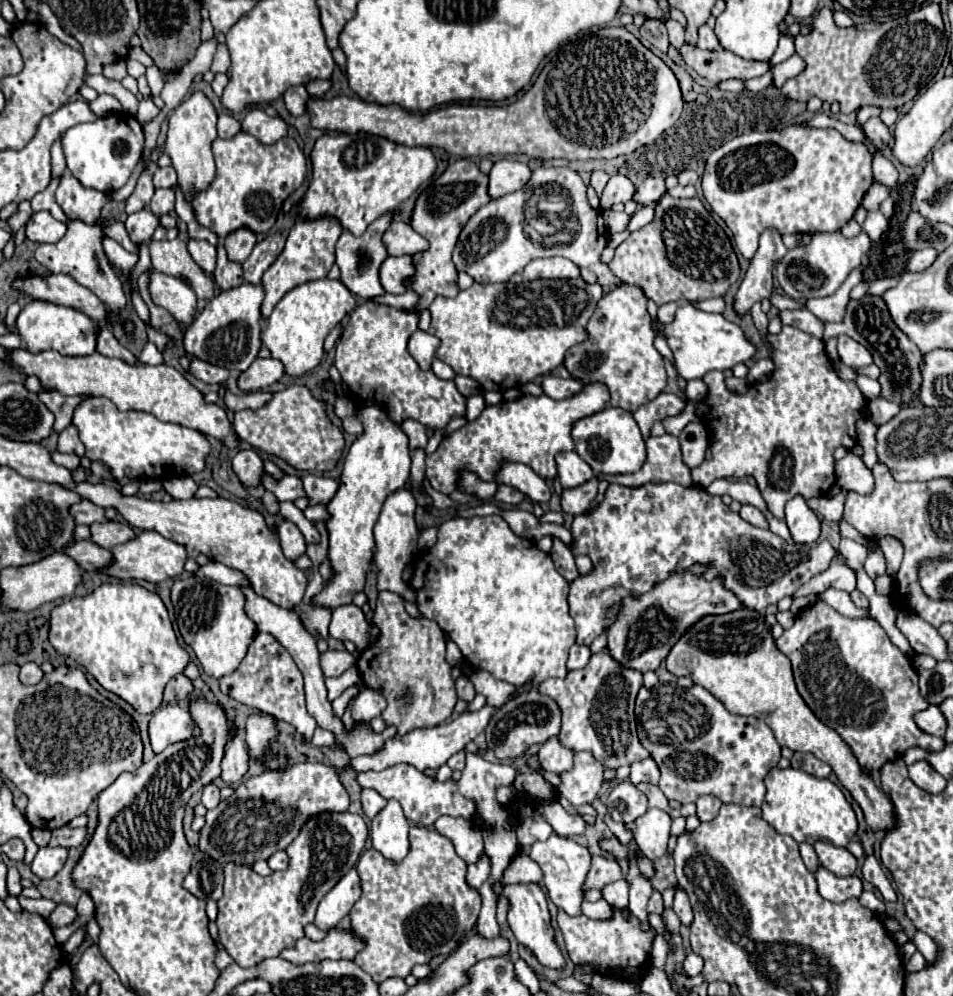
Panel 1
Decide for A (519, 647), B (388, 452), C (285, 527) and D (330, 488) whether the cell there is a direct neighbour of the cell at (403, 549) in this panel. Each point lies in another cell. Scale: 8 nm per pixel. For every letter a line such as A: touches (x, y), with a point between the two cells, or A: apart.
A: touches (415, 594)
B: touches (376, 522)
C: apart
D: apart

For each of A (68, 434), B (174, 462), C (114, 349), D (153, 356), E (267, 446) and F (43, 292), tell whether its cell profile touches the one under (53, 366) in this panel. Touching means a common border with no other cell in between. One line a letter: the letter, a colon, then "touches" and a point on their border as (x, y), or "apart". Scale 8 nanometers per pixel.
A: apart
B: touches (147, 412)
C: touches (116, 357)
D: touches (150, 364)
E: touches (235, 431)
F: apart

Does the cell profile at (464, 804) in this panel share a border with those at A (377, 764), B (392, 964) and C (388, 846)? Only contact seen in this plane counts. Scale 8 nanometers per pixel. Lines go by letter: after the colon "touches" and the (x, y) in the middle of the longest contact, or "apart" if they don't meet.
A: touches (390, 766)
B: touches (421, 825)
C: touches (401, 808)

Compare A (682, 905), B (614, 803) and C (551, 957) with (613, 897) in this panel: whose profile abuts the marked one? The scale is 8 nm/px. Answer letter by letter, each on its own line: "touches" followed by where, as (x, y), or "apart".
A: apart
B: apart
C: apart

